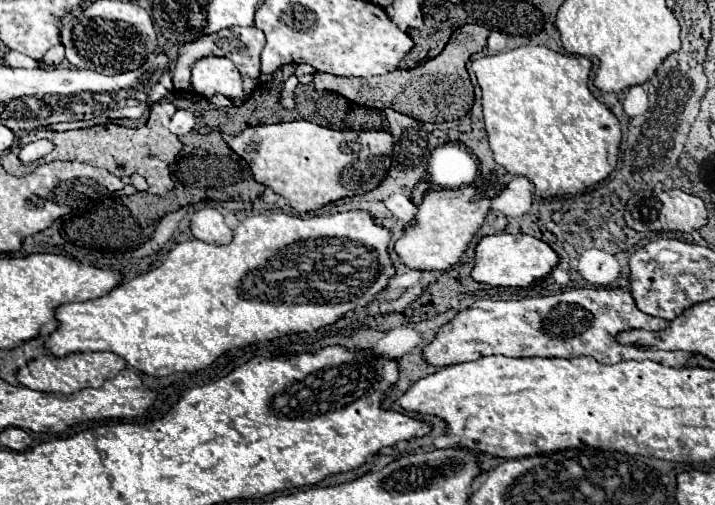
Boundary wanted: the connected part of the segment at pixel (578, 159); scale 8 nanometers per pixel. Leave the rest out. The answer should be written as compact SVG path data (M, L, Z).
M520 46L496 56L476 58L472 70L482 88L484 122L494 160L510 174L526 176L534 184L536 196L576 194L602 182L616 168L622 130L612 110L596 100L588 88L592 72L590 58L560 54L544 46Z

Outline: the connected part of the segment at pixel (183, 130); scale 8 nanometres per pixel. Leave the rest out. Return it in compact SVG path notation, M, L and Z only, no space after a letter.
M178 110L170 120L170 132L176 136L182 136L182 134L188 134L194 128L194 124L196 124L196 120L194 120L192 112Z

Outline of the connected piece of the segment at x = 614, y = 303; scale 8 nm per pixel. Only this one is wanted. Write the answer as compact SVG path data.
M580 288L580 290L570 290L570 292L562 292L554 296L536 296L536 298L508 300L508 302L476 300L470 308L460 310L448 324L444 324L438 330L434 340L422 348L422 356L428 362L428 366L438 366L438 368L478 360L482 356L492 356L492 354L502 354L502 356L512 356L512 358L540 356L540 358L566 358L566 360L592 356L600 364L616 364L620 360L652 360L664 366L680 368L692 356L690 352L654 352L654 350L636 348L636 346L622 346L616 342L616 334L622 330L632 330L632 328L664 330L666 326L668 326L666 320L640 312L630 292L620 290L620 288Z

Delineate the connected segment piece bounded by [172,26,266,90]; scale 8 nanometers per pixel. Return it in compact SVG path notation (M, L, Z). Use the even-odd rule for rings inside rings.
M232 26L232 28L224 28L212 36L202 36L200 40L196 42L190 42L190 44L182 44L180 48L180 56L178 56L178 64L176 64L176 70L174 70L174 88L176 90L188 90L190 88L190 64L196 60L196 58L202 58L202 56L226 56L230 58L236 68L240 70L242 76L248 76L248 78L258 78L260 76L260 54L264 50L264 32L260 32L256 26L248 26L248 28L240 28L240 26Z

